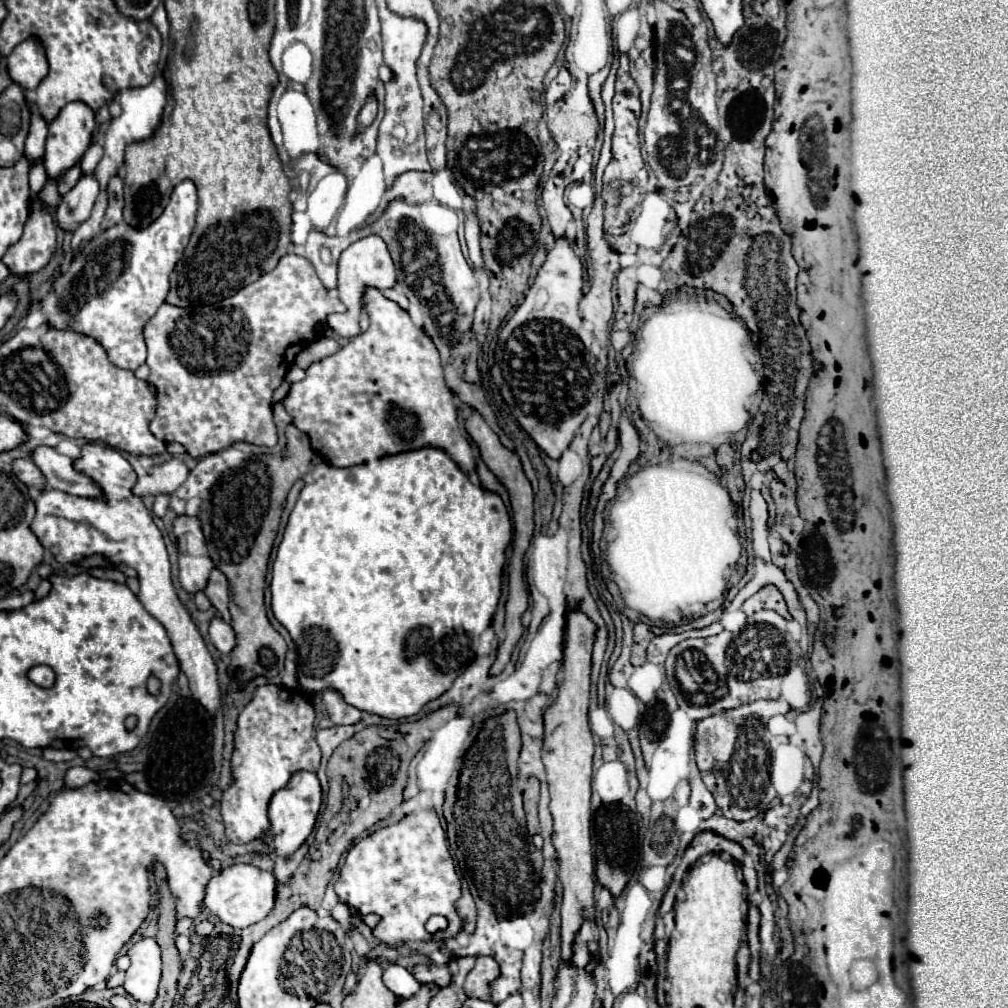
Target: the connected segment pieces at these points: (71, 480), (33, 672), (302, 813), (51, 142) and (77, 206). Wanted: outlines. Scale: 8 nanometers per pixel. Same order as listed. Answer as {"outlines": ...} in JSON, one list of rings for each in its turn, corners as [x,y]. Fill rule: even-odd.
{"outlines":[[[[48,446],[34,448],[32,460],[44,474],[46,484],[50,488],[56,488],[56,490],[62,490],[68,494],[76,494],[76,496],[86,496],[86,498],[88,496],[94,498],[94,496],[102,494],[102,490],[100,490],[100,486],[96,486],[96,482],[92,482],[88,476],[84,476],[72,468],[72,458],[62,456]]],[[[32,666],[26,676],[42,688],[50,688],[54,684],[54,672],[50,666]]],[[[296,772],[288,786],[278,790],[272,800],[270,800],[270,808],[268,808],[268,816],[270,816],[270,834],[268,838],[274,838],[276,832],[278,836],[286,834],[286,840],[306,840],[316,824],[316,814],[320,810],[322,804],[322,790],[320,790],[320,782],[316,778],[314,772]]],[[[72,102],[72,104],[64,106],[60,110],[58,118],[54,122],[50,122],[50,126],[48,126],[46,156],[44,156],[46,176],[56,178],[56,180],[64,178],[64,174],[84,158],[88,146],[92,144],[92,132],[94,132],[94,110],[90,110],[82,102]]],[[[94,176],[82,178],[58,204],[56,224],[64,232],[70,232],[76,224],[86,222],[90,218],[96,196],[98,196],[98,182],[94,180]]]]}

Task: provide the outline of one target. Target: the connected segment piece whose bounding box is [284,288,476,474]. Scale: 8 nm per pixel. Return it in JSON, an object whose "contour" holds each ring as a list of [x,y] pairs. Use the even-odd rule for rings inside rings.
{"contour":[[[376,288],[366,292],[364,304],[370,314],[370,328],[352,338],[334,356],[314,362],[306,370],[306,378],[290,386],[284,406],[294,418],[294,426],[304,430],[310,436],[314,452],[336,468],[364,464],[372,458],[384,458],[404,450],[420,450],[420,446],[436,446],[444,450],[460,470],[472,474],[476,468],[474,456],[468,440],[458,430],[458,416],[452,402],[454,396],[444,382],[440,354],[430,336],[416,328],[410,316],[398,304],[384,298]]]}

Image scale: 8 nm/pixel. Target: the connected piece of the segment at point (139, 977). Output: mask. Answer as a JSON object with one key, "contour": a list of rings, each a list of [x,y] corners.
{"contour":[[[140,938],[128,952],[130,968],[126,970],[124,990],[142,1004],[156,1000],[160,982],[160,948],[154,938]]]}

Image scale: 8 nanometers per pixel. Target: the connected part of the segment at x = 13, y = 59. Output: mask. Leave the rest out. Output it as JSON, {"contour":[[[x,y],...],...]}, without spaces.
{"contour":[[[36,36],[20,42],[12,54],[6,58],[10,78],[24,86],[24,90],[34,90],[40,80],[48,74],[48,62],[44,54],[44,46]]]}

